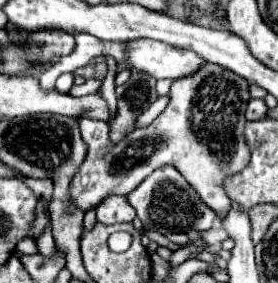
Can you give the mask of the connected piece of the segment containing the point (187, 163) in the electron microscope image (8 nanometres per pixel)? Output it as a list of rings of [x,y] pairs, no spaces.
[[[207,62],[197,74],[175,80],[169,90],[169,106],[147,128],[133,130],[119,144],[109,146],[107,122],[79,119],[81,136],[87,142],[89,152],[69,184],[69,202],[81,212],[87,212],[97,208],[111,194],[127,196],[155,168],[173,164],[219,218],[227,216],[231,200],[223,182],[227,176],[241,172],[249,164],[249,148],[245,140],[247,88],[249,82],[241,76]]]

